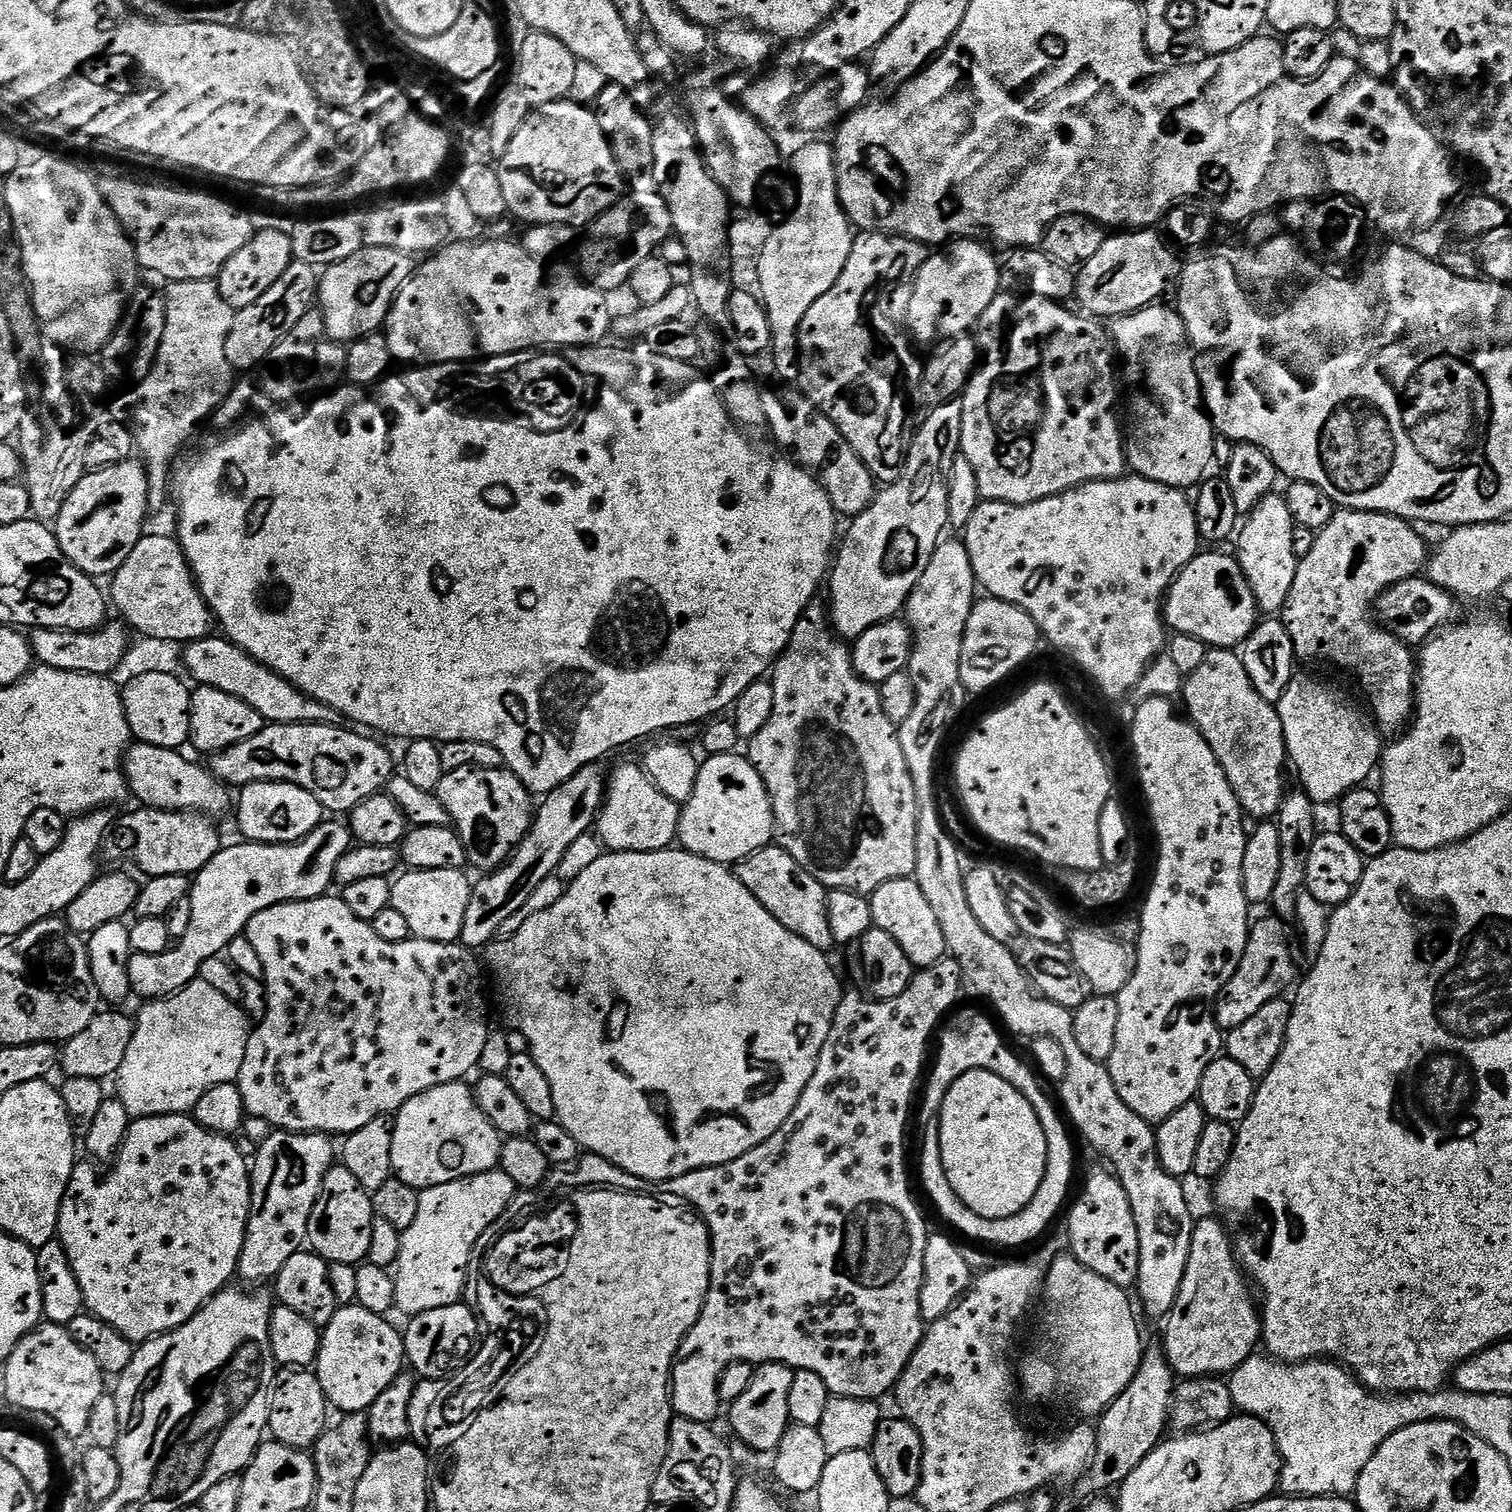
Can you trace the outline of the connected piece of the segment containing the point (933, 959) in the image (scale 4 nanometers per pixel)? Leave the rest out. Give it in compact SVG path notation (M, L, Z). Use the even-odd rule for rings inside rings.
M915 879L886 882L872 892L870 899L873 925L886 930L886 934L890 934L894 942L902 946L906 958L910 958L910 962L917 969L927 970L945 959L949 951L946 938L943 937L934 909L930 902L926 902L926 897L922 895L922 890L916 885Z

